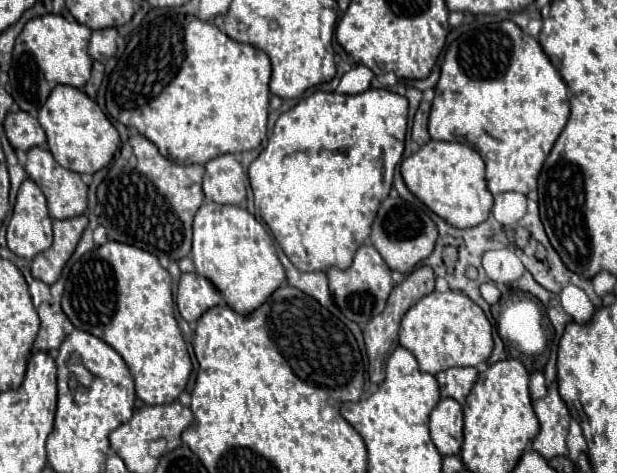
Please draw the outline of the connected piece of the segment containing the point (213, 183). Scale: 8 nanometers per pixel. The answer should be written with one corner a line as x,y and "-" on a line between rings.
222,154
206,164
204,194
218,204
242,206
246,200
246,174
234,154

